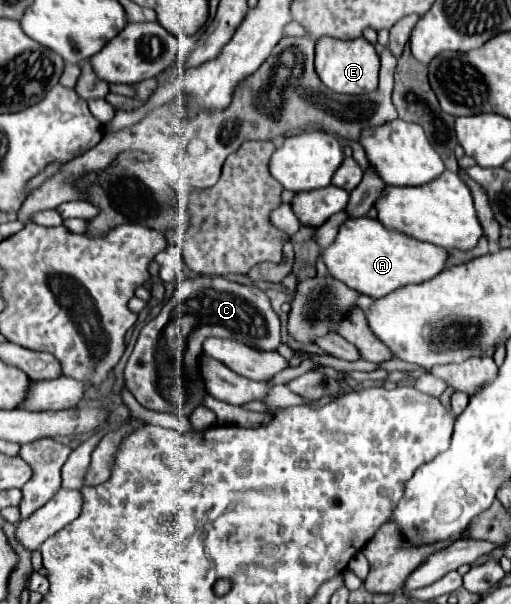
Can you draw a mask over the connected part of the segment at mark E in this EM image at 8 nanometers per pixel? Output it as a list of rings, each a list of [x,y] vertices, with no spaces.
[[[364,37],[352,41],[320,39],[316,43],[316,73],[330,91],[348,95],[372,93],[378,87],[378,71],[380,71],[380,57],[374,45],[368,43]]]

